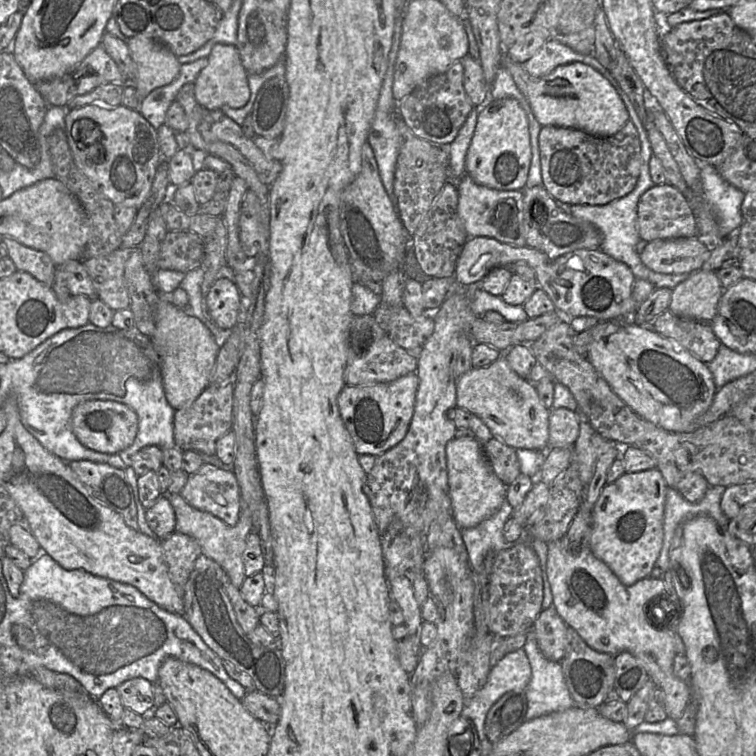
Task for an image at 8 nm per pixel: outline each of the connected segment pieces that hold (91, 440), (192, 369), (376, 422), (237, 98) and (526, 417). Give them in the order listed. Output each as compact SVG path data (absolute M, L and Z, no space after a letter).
M87 400L74 408L71 424L74 435L83 446L101 453L116 454L134 442L138 416L132 408L119 402Z
M160 294L155 330L149 337L161 360L163 387L167 401L175 409L191 404L210 385L220 346L210 330L196 317L177 308L168 296Z
M416 371L388 383L344 386L338 395L337 404L358 455L370 454L377 457L404 439L414 414L418 386Z
M215 44L209 54L208 64L194 81L197 102L209 110L221 109L224 105L232 108L245 106L250 98L248 73L244 68L235 45Z
M503 355L482 368L471 368L456 380L456 407L463 408L478 416L490 429L492 435L514 449L548 450L550 409L544 406L535 388L521 378L511 367Z

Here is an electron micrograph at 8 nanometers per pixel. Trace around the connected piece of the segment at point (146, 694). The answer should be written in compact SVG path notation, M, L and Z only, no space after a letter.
M137 677L127 680L117 688L124 708L141 716L147 716L154 710L153 684Z

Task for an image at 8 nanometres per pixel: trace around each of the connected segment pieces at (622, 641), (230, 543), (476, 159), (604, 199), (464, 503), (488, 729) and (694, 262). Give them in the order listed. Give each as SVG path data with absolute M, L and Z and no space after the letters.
M566 535L547 545L546 571L553 605L559 616L592 649L612 656L627 651L638 659L649 678L664 692L667 717L675 721L679 719L691 700L691 688L688 682L674 675L674 639L667 623L658 624L666 604L663 580L649 576L625 586L603 561L594 556L590 548L572 552Z
M179 493L167 495L174 508L176 516L176 532L183 533L195 539L201 547L201 552L220 565L234 586L240 588L244 579L242 555L246 546L246 538L253 530L250 511L242 504L237 524L228 526L211 513L198 510L191 506Z
M514 98L492 100L479 110L469 145L465 171L479 185L499 191L523 191L531 164L527 114Z
M630 119L620 131L610 137L596 137L574 128L543 126L539 133L539 150L544 188L556 202L568 205L605 205L624 197L633 191L641 172L640 138Z
M453 438L446 444L445 453L451 515L461 529L475 527L499 510L506 500L507 486L492 470L476 438Z
M509 691L489 709L484 732L491 744L496 744L514 732L523 722L527 711L525 691Z
M700 237L648 242L640 253L642 263L663 274L694 273L710 257L710 244Z

